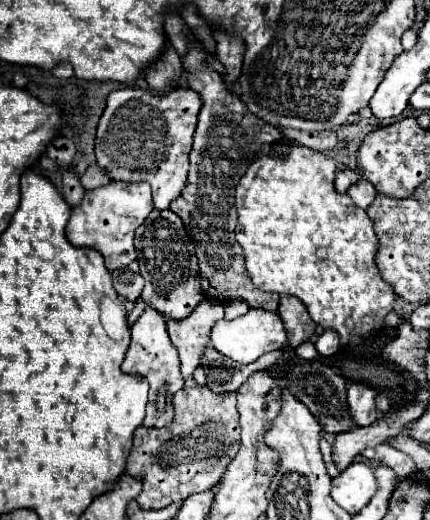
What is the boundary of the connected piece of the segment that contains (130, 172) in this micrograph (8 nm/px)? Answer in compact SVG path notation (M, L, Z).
M178 87L176 91L168 95L152 95L144 89L118 89L108 95L106 109L98 123L96 133L96 159L98 165L114 179L114 181L128 181L128 183L140 183L148 181L152 185L154 195L154 207L156 209L168 209L170 203L182 193L182 187L186 185L188 175L188 153L192 147L192 137L196 131L196 119L198 111L202 107L202 99L196 91L190 87Z

